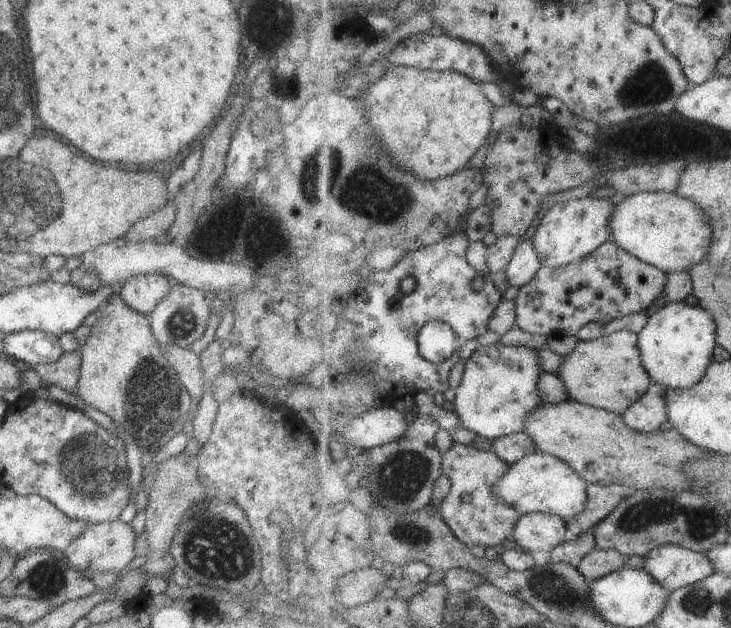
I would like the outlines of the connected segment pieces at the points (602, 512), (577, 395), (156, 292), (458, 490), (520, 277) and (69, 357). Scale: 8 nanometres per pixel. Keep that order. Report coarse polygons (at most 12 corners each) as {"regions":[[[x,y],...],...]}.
{"regions":[[[592,484],[589,507],[568,521],[579,537],[592,532],[630,492],[626,486]],[[638,335],[580,341],[570,401],[624,415],[653,387]],[[157,273],[129,279],[119,296],[149,316],[171,280]],[[455,442],[438,511],[463,547],[502,546],[523,516],[494,486],[510,468]],[[523,240],[506,270],[510,286],[533,283],[542,260]],[[63,353],[32,366],[43,384],[76,394],[81,356]]]}

